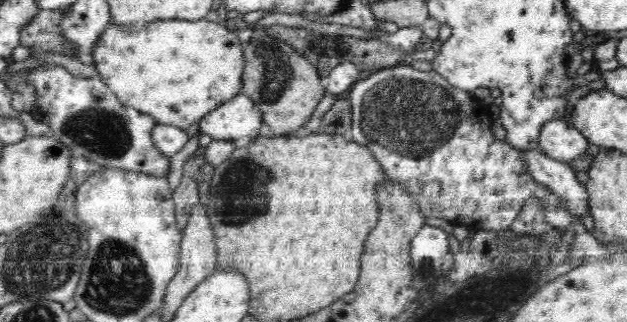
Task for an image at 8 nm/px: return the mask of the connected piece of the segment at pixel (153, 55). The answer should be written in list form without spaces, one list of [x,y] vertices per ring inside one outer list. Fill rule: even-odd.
[[[176,17],[139,23],[107,21],[89,54],[93,57],[98,77],[117,95],[121,103],[152,115],[159,124],[172,123],[192,130],[205,113],[240,91],[243,71],[242,44],[236,33],[225,28],[220,21]]]

